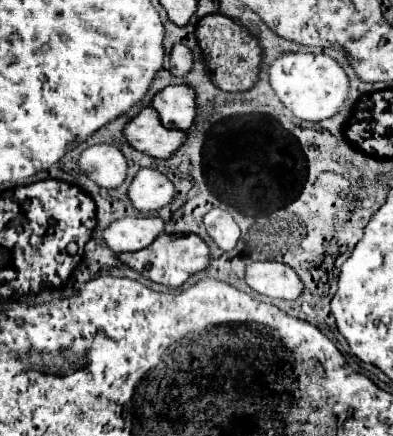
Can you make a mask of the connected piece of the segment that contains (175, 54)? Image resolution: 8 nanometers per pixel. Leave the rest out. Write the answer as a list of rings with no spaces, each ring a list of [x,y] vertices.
[[[174,44],[170,52],[170,72],[174,76],[184,76],[192,68],[192,52],[184,44]]]

